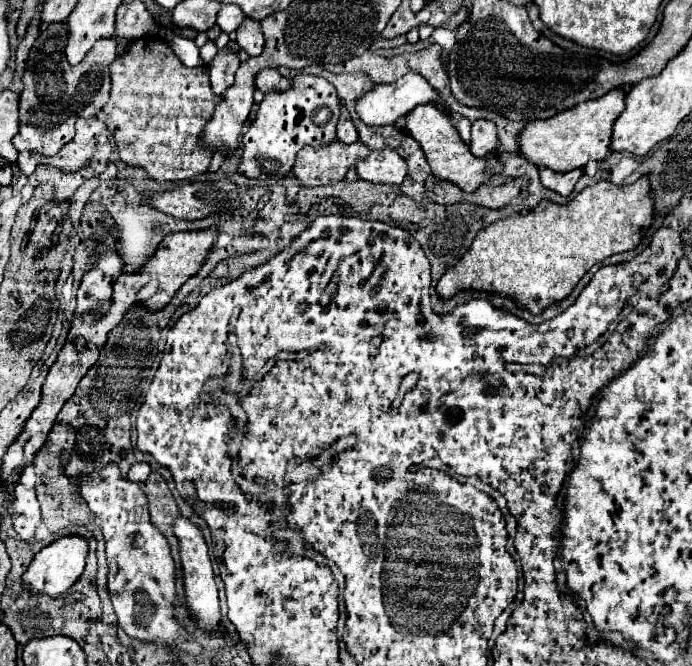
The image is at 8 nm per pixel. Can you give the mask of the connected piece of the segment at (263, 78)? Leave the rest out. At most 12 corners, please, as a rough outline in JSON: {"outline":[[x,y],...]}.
{"outline":[[262,69],[256,75],[256,87],[262,93],[288,89],[290,79],[276,69]]}

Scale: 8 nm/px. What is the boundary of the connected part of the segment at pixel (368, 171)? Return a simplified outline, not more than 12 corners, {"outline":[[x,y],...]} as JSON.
{"outline":[[390,149],[358,159],[364,181],[400,185],[408,173],[404,157]]}

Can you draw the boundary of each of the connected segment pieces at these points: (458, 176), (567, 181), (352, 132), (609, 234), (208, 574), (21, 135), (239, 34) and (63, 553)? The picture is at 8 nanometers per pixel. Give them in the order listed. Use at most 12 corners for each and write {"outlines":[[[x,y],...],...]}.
{"outlines":[[[418,105],[404,127],[434,175],[472,193],[504,169],[472,155],[448,113]],[[540,169],[540,181],[560,195],[570,195],[582,169],[558,173]],[[340,105],[338,139],[342,143],[358,141],[358,131],[346,105]],[[650,179],[600,181],[482,229],[436,291],[538,315],[636,249]],[[174,523],[186,607],[204,629],[220,625],[220,601],[202,529]],[[68,23],[30,49],[18,151],[56,155],[110,99],[118,43],[66,59]],[[244,19],[236,43],[248,55],[260,55],[264,35],[260,23]],[[60,537],[34,555],[24,585],[62,595],[82,575],[88,541]]]}

